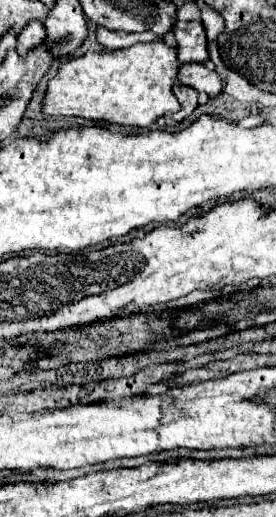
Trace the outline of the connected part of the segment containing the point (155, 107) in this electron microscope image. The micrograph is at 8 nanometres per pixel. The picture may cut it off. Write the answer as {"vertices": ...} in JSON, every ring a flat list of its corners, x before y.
{"vertices":[[165,40,113,52,87,52,61,64,47,86,43,112,47,118,83,116,111,124,149,128,157,118,179,112,179,100,173,94,179,66,177,46,169,46]]}

